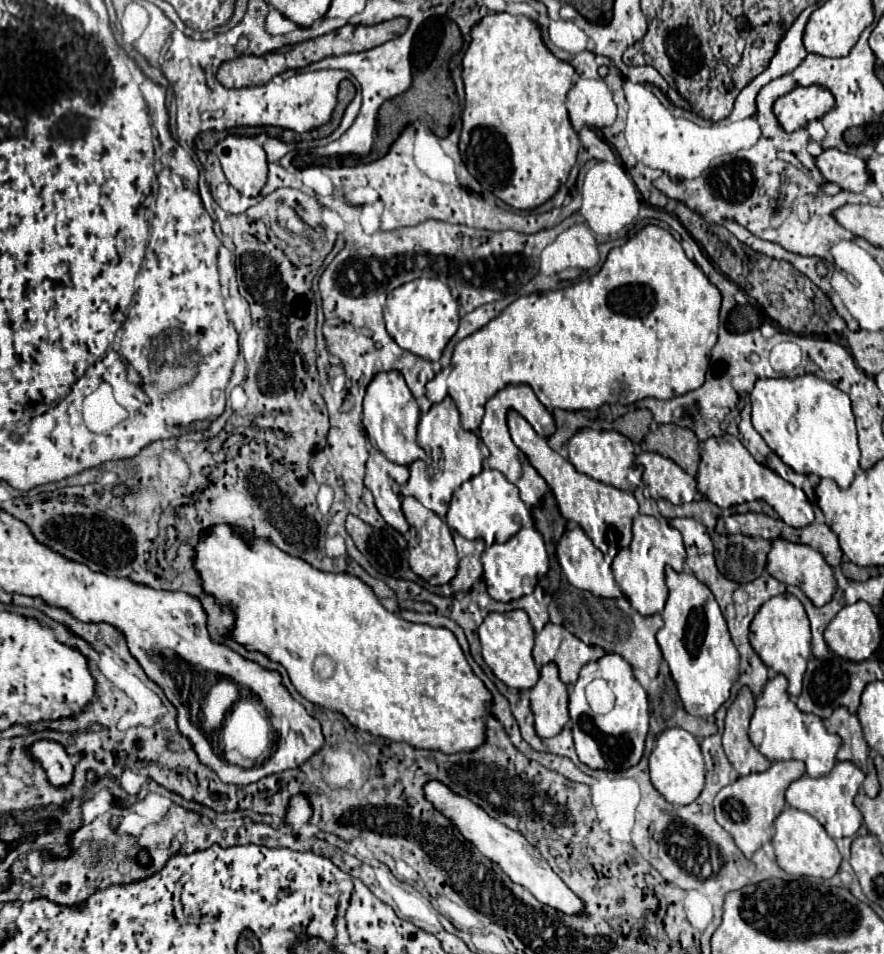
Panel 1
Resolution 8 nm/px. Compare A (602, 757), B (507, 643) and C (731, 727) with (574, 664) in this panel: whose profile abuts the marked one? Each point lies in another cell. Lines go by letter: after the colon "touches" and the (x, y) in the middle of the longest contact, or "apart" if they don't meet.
A: touches (579, 672)
B: touches (532, 653)
C: apart

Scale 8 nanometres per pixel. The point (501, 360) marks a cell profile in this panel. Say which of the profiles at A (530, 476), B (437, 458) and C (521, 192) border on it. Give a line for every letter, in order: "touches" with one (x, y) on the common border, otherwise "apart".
A: touches (513, 385)
B: touches (459, 416)
C: apart

